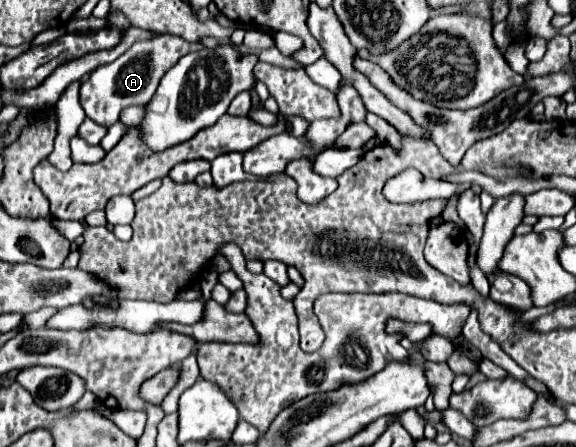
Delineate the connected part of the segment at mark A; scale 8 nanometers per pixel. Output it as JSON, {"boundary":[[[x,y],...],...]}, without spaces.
{"boundary":[[[152,36],[148,40],[134,42],[120,58],[110,64],[98,66],[86,82],[80,86],[80,104],[86,116],[102,126],[112,126],[118,122],[118,116],[128,106],[142,106],[154,96],[162,76],[184,56],[190,52],[202,50],[204,44],[190,44],[178,36]]]}

